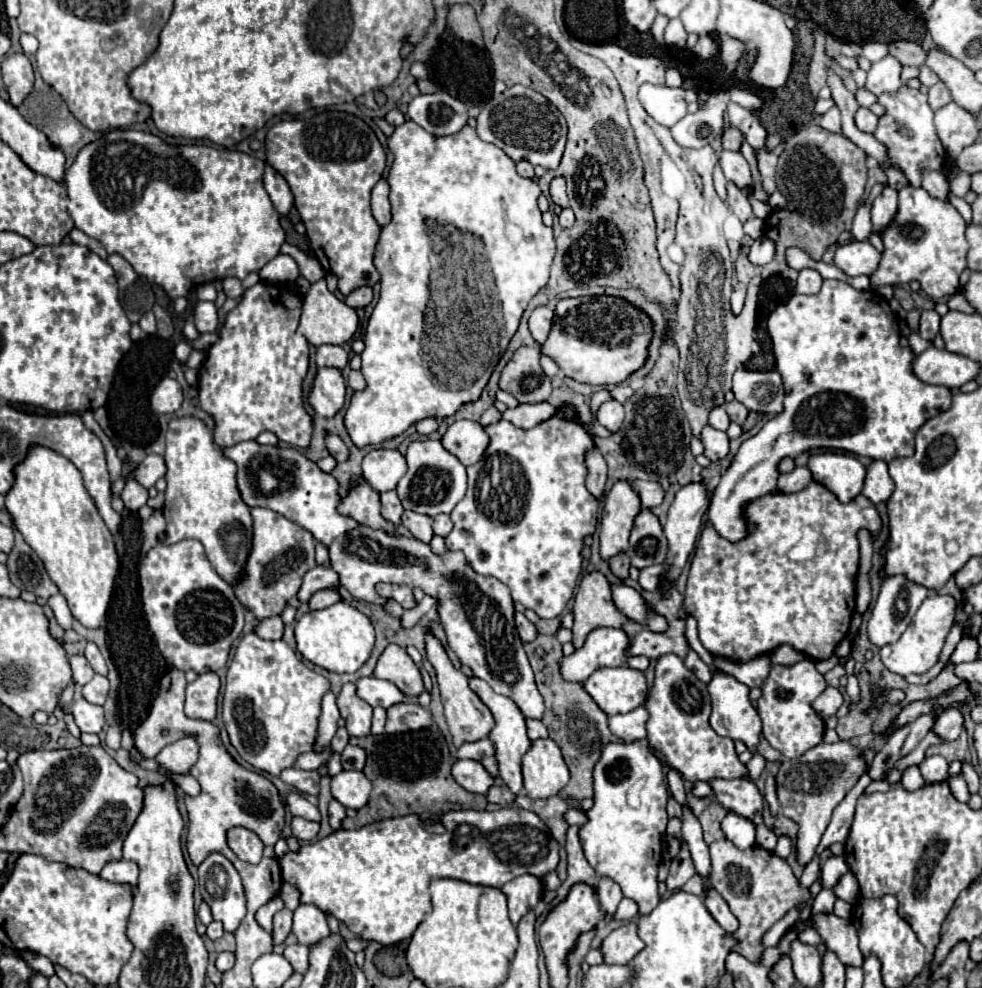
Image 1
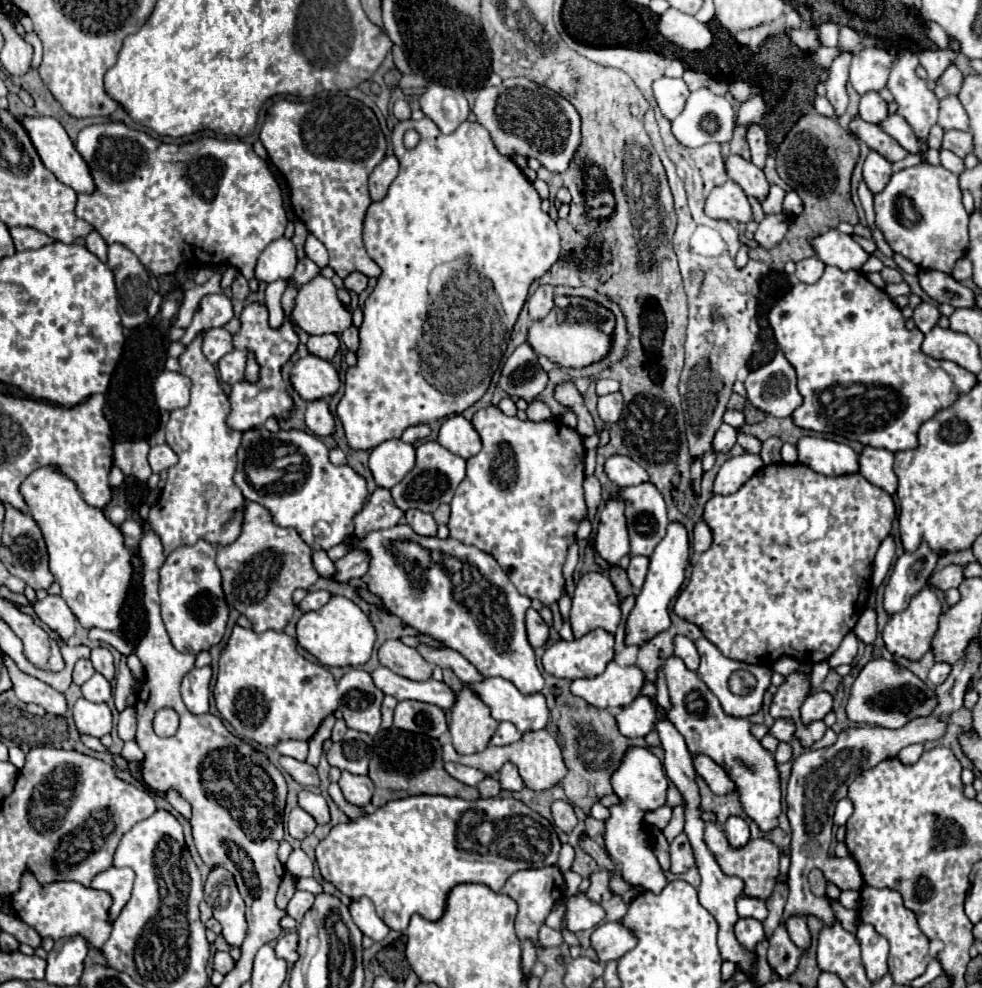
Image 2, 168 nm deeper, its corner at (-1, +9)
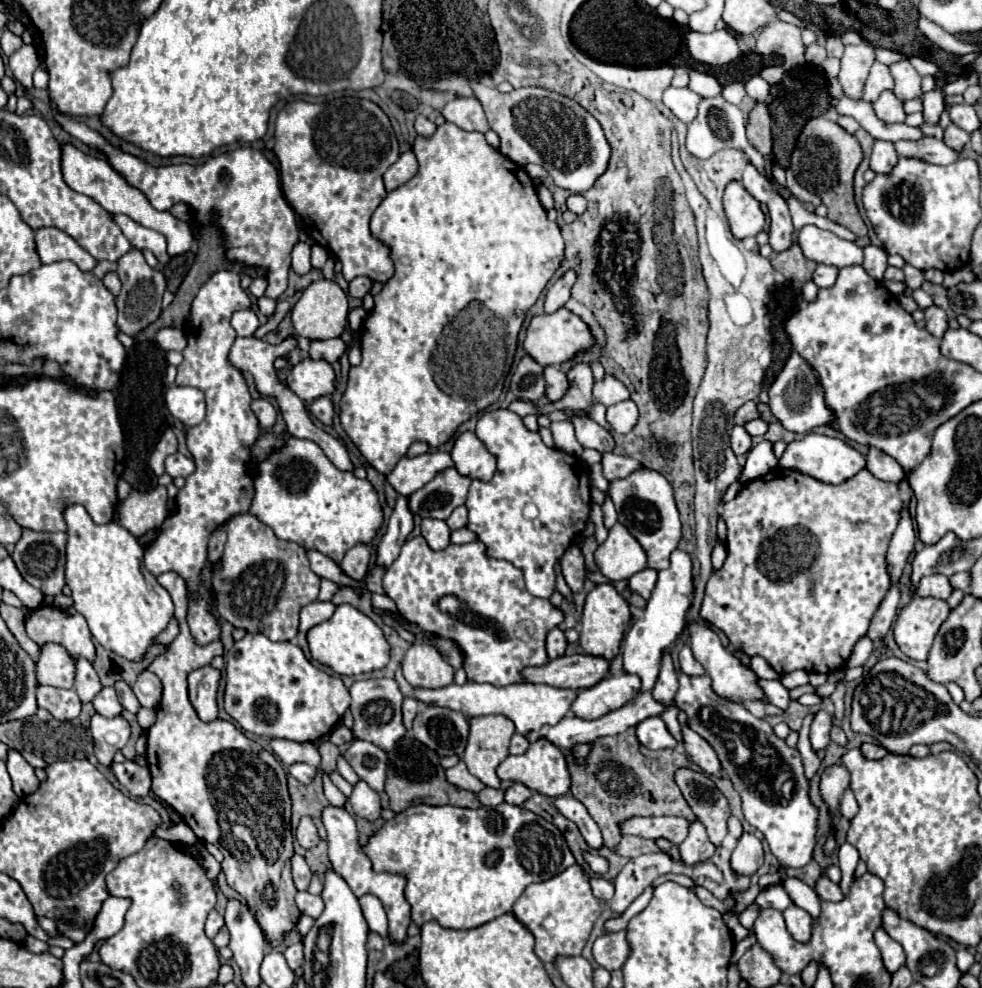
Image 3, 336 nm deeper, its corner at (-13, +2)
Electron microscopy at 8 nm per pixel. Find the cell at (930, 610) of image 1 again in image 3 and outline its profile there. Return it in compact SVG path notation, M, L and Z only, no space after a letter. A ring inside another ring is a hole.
M914 597L898 615L894 637L910 659L926 661L940 625L948 619L950 607L942 599Z

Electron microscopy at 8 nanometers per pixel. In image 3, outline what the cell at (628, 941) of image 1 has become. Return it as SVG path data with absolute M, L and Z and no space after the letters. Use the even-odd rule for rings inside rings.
M616 931L616 933L606 933L596 939L592 947L594 959L600 967L614 971L620 969L626 959L630 957L630 943L626 939L626 931Z

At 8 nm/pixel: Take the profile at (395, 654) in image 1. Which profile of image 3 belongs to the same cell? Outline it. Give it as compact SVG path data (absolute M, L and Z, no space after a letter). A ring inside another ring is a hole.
M412 643L402 661L402 673L414 687L438 689L454 681L454 669L442 659L438 649L424 643Z

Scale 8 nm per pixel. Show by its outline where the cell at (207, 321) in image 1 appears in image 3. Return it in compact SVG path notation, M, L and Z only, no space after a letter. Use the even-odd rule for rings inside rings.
M240 309L232 315L232 327L240 337L250 337L258 329L258 317L252 309Z

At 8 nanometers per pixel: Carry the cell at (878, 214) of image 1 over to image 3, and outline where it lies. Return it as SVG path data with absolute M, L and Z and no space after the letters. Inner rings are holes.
M876 141L872 157L870 157L870 169L874 173L890 175L892 169L896 167L896 163L898 163L898 155L894 151L894 145L888 141Z

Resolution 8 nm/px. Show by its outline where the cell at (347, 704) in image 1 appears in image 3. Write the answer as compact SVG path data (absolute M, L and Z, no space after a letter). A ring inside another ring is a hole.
M393 678L382 679L364 679L364 681L356 681L350 687L350 695L352 695L352 703L350 703L350 711L354 715L354 735L358 739L370 741L378 747L382 747L384 751L390 751L396 741L400 737L404 737L404 725L402 725L402 693L400 693L398 684Z

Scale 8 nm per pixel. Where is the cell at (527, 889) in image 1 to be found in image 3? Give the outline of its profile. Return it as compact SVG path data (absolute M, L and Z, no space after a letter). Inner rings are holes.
M572 865L548 881L528 885L528 889L514 903L512 913L534 935L534 953L544 963L556 963L558 957L578 957L582 953L590 937L592 925L602 909L604 905L592 895L588 873L580 865Z

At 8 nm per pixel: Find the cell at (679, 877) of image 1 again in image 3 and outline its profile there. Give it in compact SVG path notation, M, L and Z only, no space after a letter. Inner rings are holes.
M692 821L688 837L684 839L684 843L680 843L680 857L686 865L696 865L700 861L706 861L714 855L716 847L708 841L706 829L700 821Z

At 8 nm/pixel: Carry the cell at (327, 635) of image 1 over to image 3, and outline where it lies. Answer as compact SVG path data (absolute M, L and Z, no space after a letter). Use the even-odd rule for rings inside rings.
M338 605L328 621L314 625L308 631L308 645L312 657L338 675L370 673L374 669L382 669L390 659L388 641L384 641L382 629L352 605Z

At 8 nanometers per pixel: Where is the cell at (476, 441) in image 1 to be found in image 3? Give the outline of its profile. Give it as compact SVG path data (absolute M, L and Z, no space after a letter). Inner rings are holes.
M464 431L462 435L458 435L450 455L452 455L454 467L460 473L470 475L472 479L484 479L486 481L496 471L494 455L486 449L486 445L472 431Z

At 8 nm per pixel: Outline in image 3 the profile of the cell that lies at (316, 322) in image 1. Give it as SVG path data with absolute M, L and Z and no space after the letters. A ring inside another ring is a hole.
M320 279L304 289L298 303L292 307L292 325L300 337L314 339L334 339L346 331L348 317L348 297L334 281Z

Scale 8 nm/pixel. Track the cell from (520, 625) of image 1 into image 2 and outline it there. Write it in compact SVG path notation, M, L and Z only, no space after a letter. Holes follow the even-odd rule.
M534 608L526 612L526 630L528 630L528 640L534 648L542 648L548 642L550 628L546 626L546 622L540 618L540 614Z

